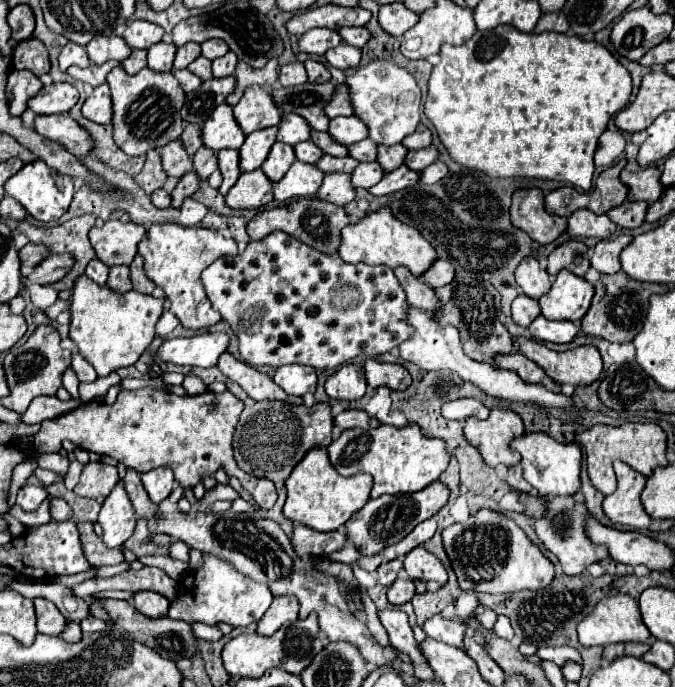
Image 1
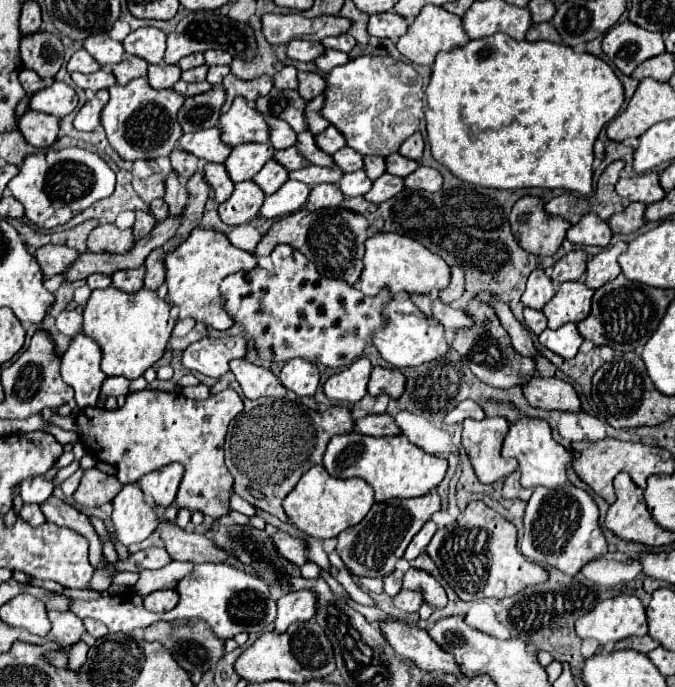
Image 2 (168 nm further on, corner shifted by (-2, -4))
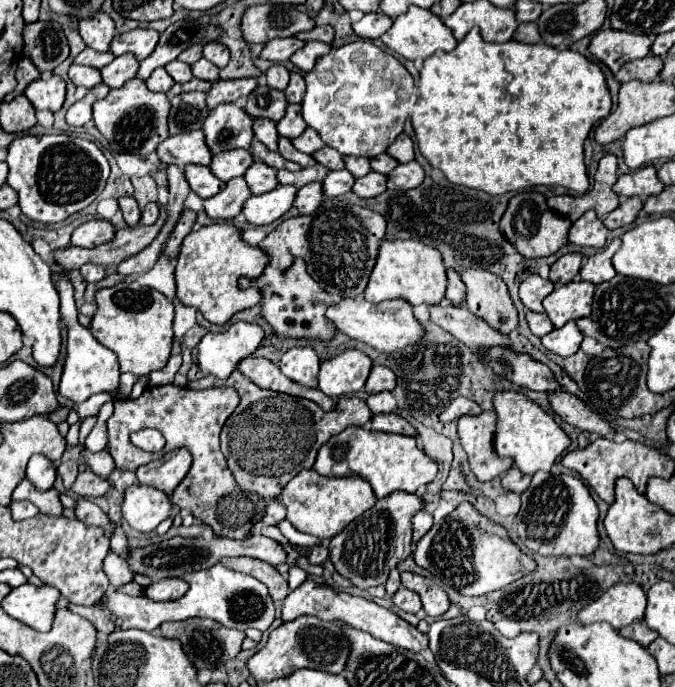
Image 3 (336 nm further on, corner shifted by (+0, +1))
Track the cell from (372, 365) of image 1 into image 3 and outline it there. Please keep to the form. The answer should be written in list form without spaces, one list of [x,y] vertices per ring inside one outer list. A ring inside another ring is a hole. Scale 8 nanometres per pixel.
[[[374,365],[364,389],[366,393],[380,393],[380,391],[392,391],[394,387],[396,387],[394,371],[382,365]]]

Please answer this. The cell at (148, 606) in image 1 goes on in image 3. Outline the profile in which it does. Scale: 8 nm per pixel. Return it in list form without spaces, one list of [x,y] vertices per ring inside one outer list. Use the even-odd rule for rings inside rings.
[[[172,577],[172,579],[156,581],[150,587],[146,587],[146,597],[154,601],[170,601],[170,599],[182,597],[186,591],[188,591],[188,585],[182,579]]]

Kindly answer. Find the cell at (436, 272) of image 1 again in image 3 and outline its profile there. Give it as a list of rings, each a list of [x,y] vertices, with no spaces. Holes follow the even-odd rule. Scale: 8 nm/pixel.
[[[448,269],[448,289],[446,289],[446,299],[452,305],[460,305],[466,297],[466,285],[460,277],[460,273],[456,273],[454,269]]]

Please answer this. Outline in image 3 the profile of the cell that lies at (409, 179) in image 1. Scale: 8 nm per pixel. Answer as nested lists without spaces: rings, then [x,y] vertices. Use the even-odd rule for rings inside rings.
[[[370,171],[368,175],[356,179],[354,183],[354,193],[358,197],[378,197],[386,191],[386,175],[382,173],[376,173],[376,171]]]

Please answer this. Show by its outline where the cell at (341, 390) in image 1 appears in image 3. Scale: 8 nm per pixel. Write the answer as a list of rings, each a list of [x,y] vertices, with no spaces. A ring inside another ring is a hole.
[[[348,349],[320,365],[320,391],[330,397],[358,393],[370,373],[372,361],[364,351]]]

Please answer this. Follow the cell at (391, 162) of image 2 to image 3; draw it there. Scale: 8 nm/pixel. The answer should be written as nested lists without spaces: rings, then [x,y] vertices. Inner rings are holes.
[[[380,153],[380,155],[372,157],[372,171],[384,173],[384,175],[388,175],[388,171],[392,171],[392,169],[398,167],[398,165],[400,165],[400,163],[398,163],[394,157],[390,157],[388,153]]]

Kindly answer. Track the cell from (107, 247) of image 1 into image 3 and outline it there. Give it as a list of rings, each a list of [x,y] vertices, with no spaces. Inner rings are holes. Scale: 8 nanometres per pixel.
[[[86,221],[72,233],[72,245],[78,247],[94,247],[110,243],[116,235],[116,227],[110,221]]]

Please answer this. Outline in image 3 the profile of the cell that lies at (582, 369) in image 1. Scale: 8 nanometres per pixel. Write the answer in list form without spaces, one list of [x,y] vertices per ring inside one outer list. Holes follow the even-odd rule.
[[[468,269],[462,273],[462,281],[468,287],[466,307],[474,315],[484,319],[502,335],[510,335],[518,329],[518,311],[498,275],[484,269]]]

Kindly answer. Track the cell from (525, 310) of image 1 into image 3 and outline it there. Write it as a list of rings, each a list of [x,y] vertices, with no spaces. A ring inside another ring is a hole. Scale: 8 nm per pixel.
[[[526,311],[526,319],[528,319],[528,325],[530,325],[530,331],[538,337],[546,335],[548,331],[554,329],[554,325],[550,323],[548,315],[546,313],[534,313],[534,311]]]

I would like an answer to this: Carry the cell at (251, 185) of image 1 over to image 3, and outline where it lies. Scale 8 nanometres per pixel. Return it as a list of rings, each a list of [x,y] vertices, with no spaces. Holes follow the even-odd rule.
[[[236,177],[226,183],[224,193],[218,193],[218,195],[206,199],[204,207],[212,219],[234,219],[236,215],[240,215],[246,199],[250,195],[252,193],[250,193],[246,181],[242,177]]]

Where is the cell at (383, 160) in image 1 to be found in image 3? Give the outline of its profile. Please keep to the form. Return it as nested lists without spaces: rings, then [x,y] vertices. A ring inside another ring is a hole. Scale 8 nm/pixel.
[[[348,155],[344,161],[346,161],[346,169],[352,171],[354,177],[364,177],[366,173],[372,171],[368,157],[352,157],[352,155]]]

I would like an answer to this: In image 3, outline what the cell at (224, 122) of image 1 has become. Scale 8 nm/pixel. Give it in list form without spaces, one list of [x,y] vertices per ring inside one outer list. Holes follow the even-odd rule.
[[[188,131],[188,133],[178,133],[170,135],[164,139],[158,149],[158,157],[164,163],[174,163],[174,165],[188,165],[188,163],[200,163],[200,165],[210,165],[212,161],[212,151],[206,145],[204,133],[202,131]]]

